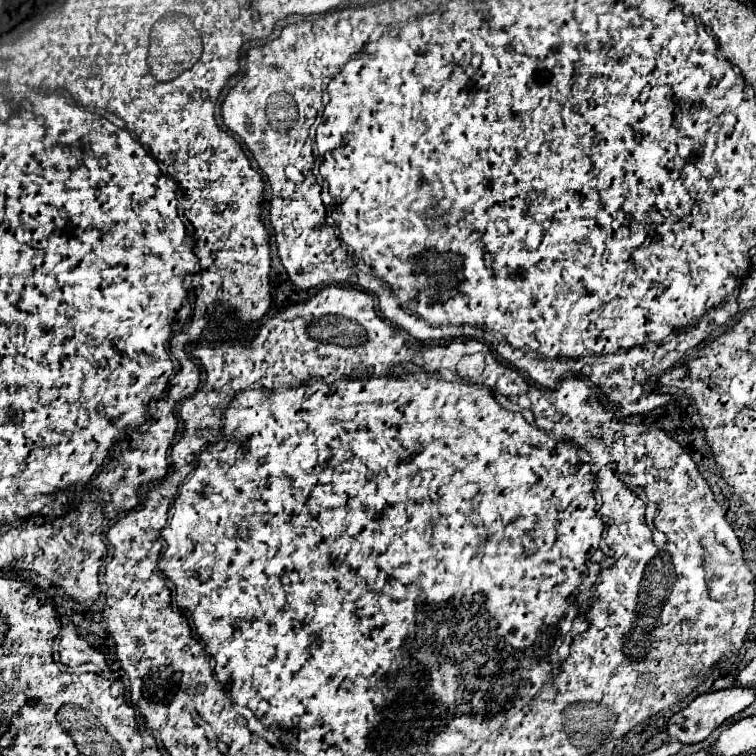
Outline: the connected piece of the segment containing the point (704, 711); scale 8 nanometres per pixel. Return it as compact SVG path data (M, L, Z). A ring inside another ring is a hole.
M729 687L729 689L721 689L721 691L711 691L705 695L695 697L685 709L681 709L679 713L675 713L669 719L667 725L667 735L671 741L681 741L681 743L699 743L703 741L717 725L721 725L725 719L733 717L735 713L743 711L747 705L751 705L755 699L755 691L753 689L743 689L743 687Z

